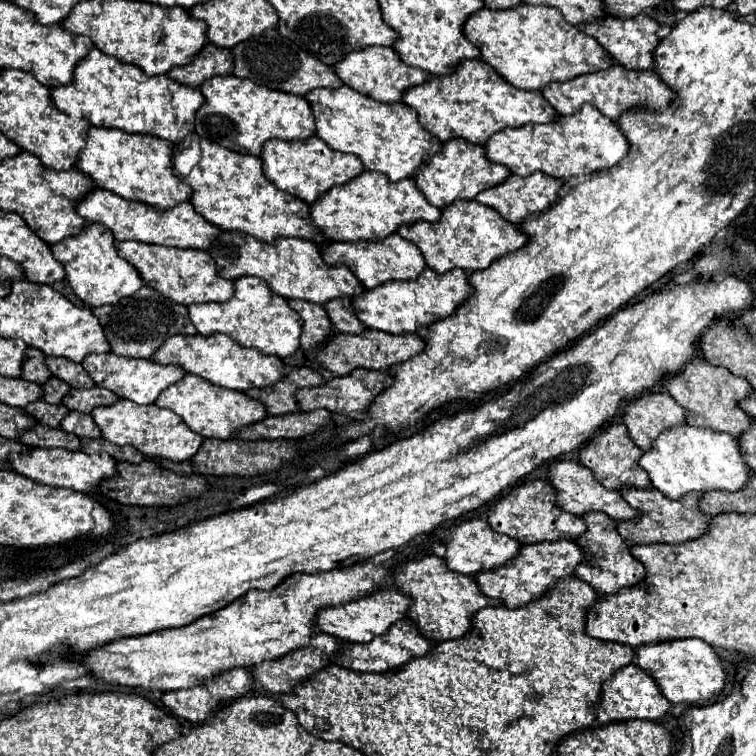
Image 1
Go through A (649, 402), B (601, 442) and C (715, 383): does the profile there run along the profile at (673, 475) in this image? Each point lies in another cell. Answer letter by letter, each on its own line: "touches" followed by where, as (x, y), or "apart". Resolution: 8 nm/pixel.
A: touches (661, 432)
B: touches (643, 469)
C: touches (711, 429)

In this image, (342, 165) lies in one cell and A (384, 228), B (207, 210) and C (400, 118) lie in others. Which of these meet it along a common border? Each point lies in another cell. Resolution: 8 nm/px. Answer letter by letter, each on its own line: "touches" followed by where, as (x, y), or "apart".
A: touches (336, 185)
B: touches (278, 187)
C: touches (340, 151)

